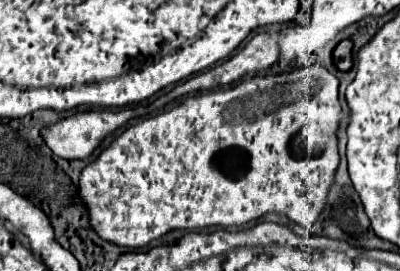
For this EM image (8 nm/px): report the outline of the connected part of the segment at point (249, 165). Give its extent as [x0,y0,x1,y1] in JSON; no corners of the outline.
[78,62,342,248]

